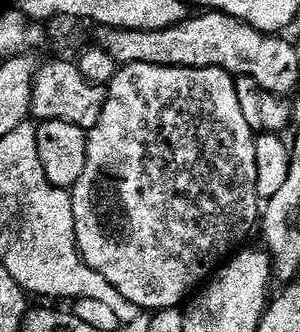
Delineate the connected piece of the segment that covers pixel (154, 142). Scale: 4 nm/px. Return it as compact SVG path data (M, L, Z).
M154 64L121 65L117 69L114 80L108 83L107 88L106 108L102 108L102 116L98 116L98 124L94 124L94 128L87 131L86 168L82 168L82 176L78 176L78 184L70 191L76 225L76 247L80 250L80 256L86 265L94 272L101 274L119 294L126 296L130 304L139 306L144 312L175 310L181 305L179 302L184 297L187 299L193 293L192 286L199 287L221 265L225 256L231 255L237 247L244 244L239 244L239 242L247 240L252 225L255 222L257 225L261 217L262 202L256 193L258 184L257 135L250 128L250 124L246 124L246 116L242 116L242 104L238 104L236 78L218 69L217 66L191 70L190 68L155 66Z

